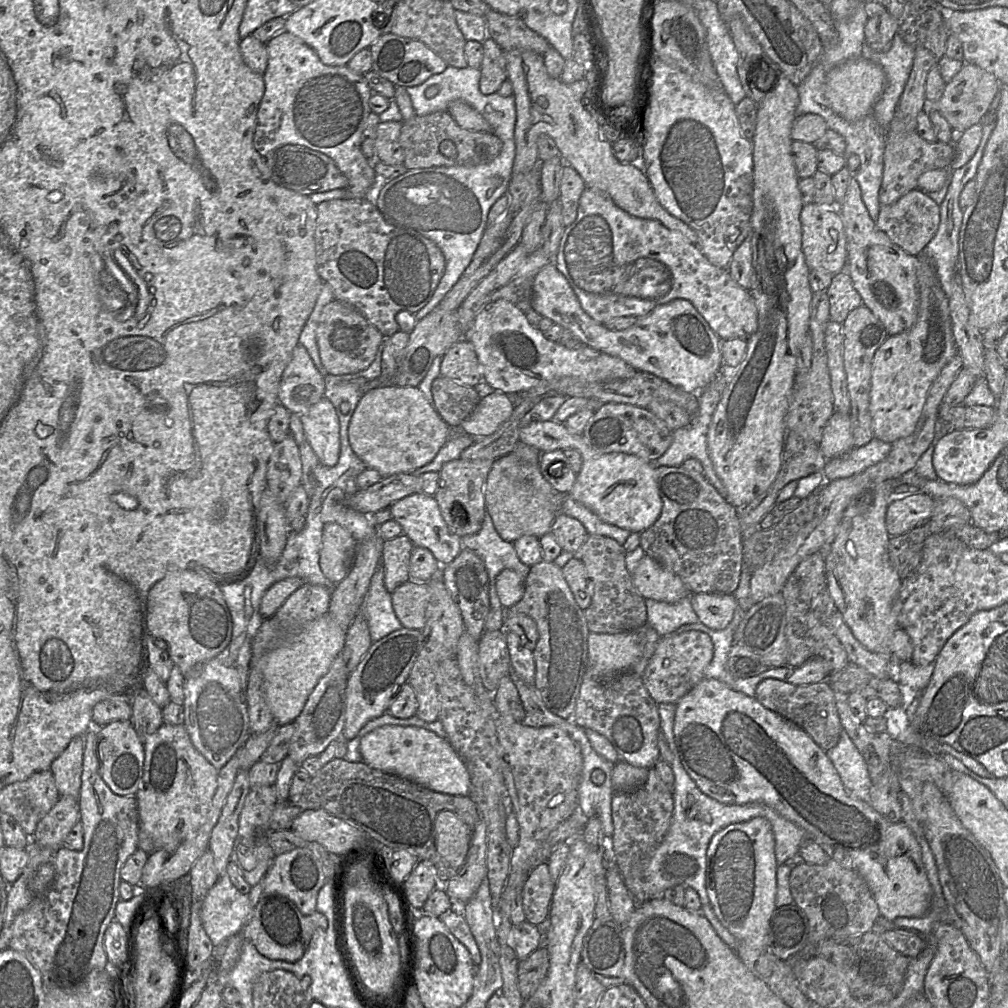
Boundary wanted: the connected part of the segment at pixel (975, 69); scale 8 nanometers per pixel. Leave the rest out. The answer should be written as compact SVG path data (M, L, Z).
M966 63L959 73L946 83L942 97L935 103L928 103L928 106L936 108L953 129L964 132L981 122L996 94L1001 90L1001 86L1001 83L992 73L977 65Z

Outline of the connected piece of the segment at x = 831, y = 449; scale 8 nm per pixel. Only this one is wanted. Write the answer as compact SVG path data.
M849 413L832 414L823 430L819 448L827 461L842 456L854 448Z

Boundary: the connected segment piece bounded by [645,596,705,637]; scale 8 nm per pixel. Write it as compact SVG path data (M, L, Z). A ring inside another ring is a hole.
M690 596L681 598L675 603L660 602L646 598L646 625L655 629L663 637L673 633L686 624L702 624L690 603Z

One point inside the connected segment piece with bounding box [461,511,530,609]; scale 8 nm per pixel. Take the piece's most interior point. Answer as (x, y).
(497, 554)

